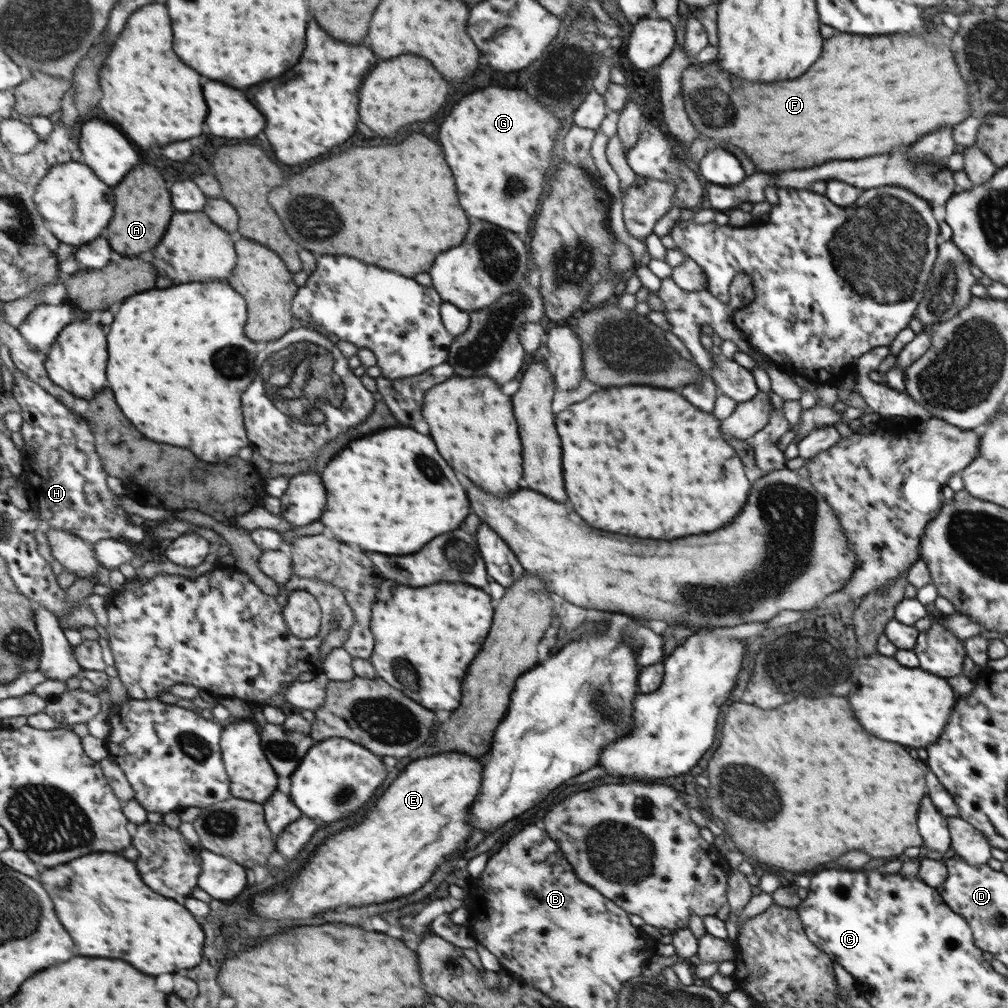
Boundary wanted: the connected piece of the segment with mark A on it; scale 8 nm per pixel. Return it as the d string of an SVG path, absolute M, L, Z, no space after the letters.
M141 164L137 166L117 188L117 216L113 218L113 224L109 224L109 242L113 244L113 250L127 257L136 256L141 252L151 250L152 246L161 243L165 237L167 226L172 223L173 202L171 194L167 190L165 178L157 166Z

